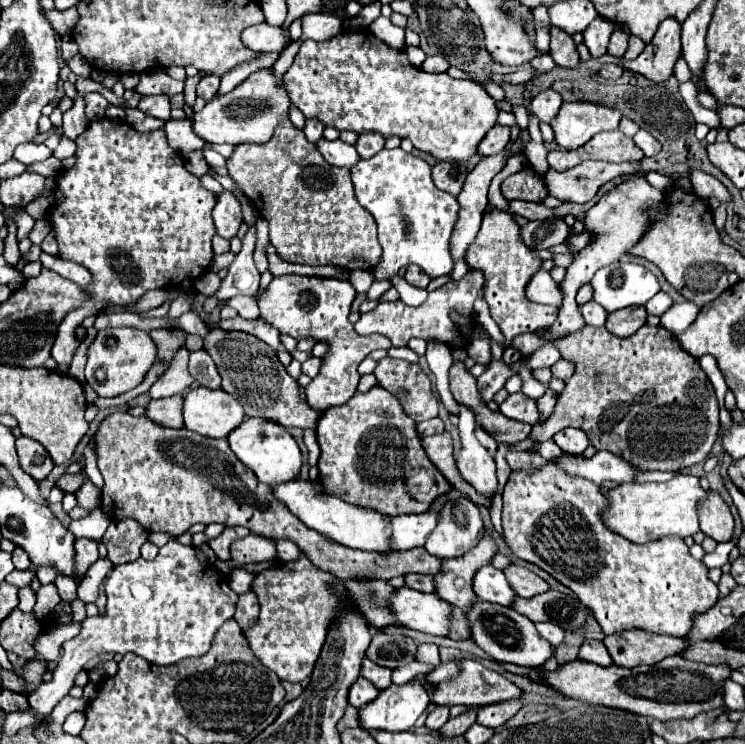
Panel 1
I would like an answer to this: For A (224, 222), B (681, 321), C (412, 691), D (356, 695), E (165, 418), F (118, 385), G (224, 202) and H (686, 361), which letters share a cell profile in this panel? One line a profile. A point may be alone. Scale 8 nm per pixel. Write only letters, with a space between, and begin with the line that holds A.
A G
B
C
D
E
F
H

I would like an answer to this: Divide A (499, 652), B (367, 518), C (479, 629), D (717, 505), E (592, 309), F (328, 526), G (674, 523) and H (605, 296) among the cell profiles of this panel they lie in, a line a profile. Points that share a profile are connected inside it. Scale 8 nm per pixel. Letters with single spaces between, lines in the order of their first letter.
A C
B F
D
E
G
H

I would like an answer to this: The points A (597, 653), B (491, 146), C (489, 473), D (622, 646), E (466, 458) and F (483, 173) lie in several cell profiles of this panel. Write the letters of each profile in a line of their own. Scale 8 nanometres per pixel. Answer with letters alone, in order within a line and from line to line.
A
B
C E
D
F

